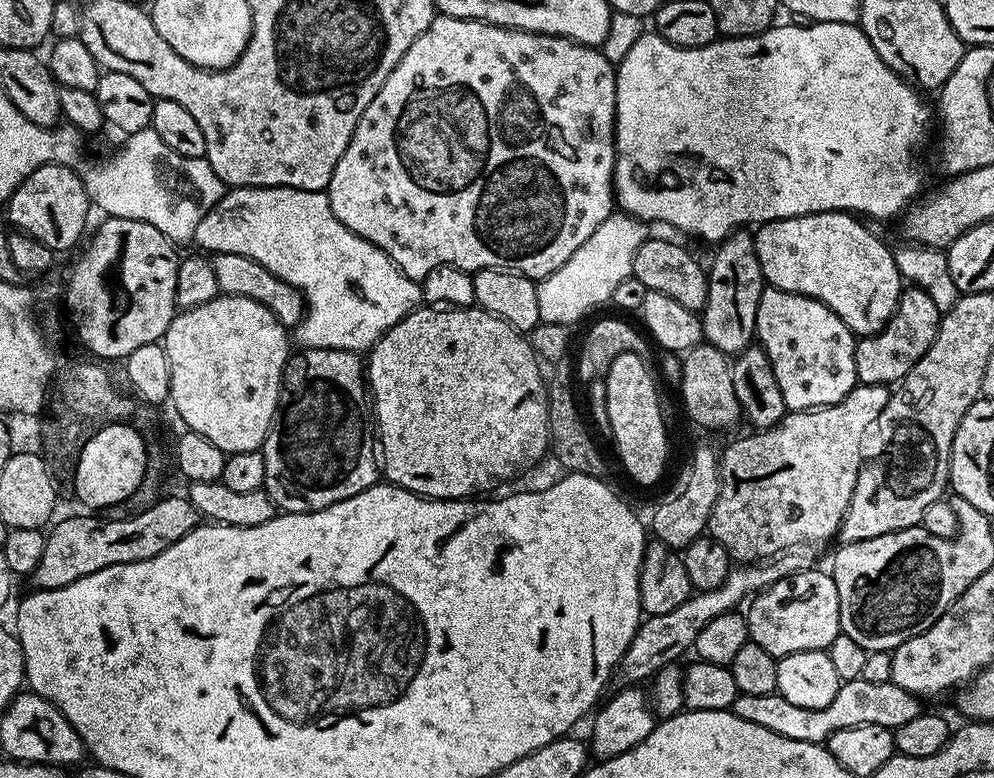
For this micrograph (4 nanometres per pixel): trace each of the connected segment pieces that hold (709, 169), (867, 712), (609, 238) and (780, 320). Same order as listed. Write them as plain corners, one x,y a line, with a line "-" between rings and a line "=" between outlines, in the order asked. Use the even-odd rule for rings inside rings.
777,23
757,36
717,38
701,48
679,48
657,36
655,31
648,30
637,38
616,68
616,102
619,107
616,109
618,155
615,179
633,180
636,184
648,180
652,192
640,196
641,217
648,218
652,212
654,219
688,236
711,242
725,240
731,232
745,226
759,226
782,218
798,218
819,212
851,212
864,218
873,216
876,220
899,217
921,195
920,183
924,176
920,173
919,152
928,140
928,123
934,120
933,113
932,116
928,113
919,95
923,96
904,77
890,70
882,58
878,58
870,38
866,38
859,24
=
846,680
841,683
838,694
834,694
834,702
821,708
794,706
794,702
786,702
776,692
770,694
739,693
732,703
731,711
746,722
754,722
754,726
762,726
766,730
774,730
774,734
782,734
782,738
794,738
798,742
824,744
838,730
846,730
850,726
886,726
895,730
910,718
918,718
922,711
921,701
891,682
866,682
865,680
=
620,210
613,211
612,215
554,270
554,274
544,277
537,283
538,314
541,321
546,323
560,323
569,326
575,325
575,320
583,318
587,312
595,310
599,304
608,304
614,290
626,283
632,276
634,254
638,254
638,246
649,239
650,232
643,219
635,215
627,216
=
771,286
765,287
758,302
755,339
758,341
759,347
763,348
765,354
770,358
770,366
774,370
774,378
778,382
778,390
782,390
785,409
793,412
805,412
807,408
825,408
831,404
836,404
842,398
846,398
846,394
850,394
850,390
856,387
858,383
856,379
856,367
854,366
857,337
848,329
846,322
842,322
842,318
838,318
838,314
834,314
834,310
827,308
821,300
815,300
809,296
799,296
793,292
783,292

